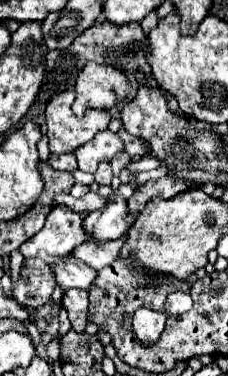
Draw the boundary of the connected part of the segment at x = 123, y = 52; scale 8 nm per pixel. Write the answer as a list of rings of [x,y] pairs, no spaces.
[[[109,21],[97,23],[97,25],[89,27],[87,31],[83,31],[83,35],[79,35],[67,51],[61,51],[55,67],[49,73],[45,73],[45,79],[43,79],[41,91],[37,95],[37,101],[47,103],[53,95],[57,95],[61,91],[67,91],[67,89],[73,89],[75,73],[87,61],[95,61],[95,63],[101,63],[101,65],[111,65],[115,69],[131,71],[131,73],[135,73],[135,71],[147,71],[149,73],[151,69],[149,69],[149,63],[147,63],[147,55],[149,55],[149,43],[147,43],[147,37],[145,37],[139,23],[129,23],[129,25],[123,25],[123,27],[115,27]]]

